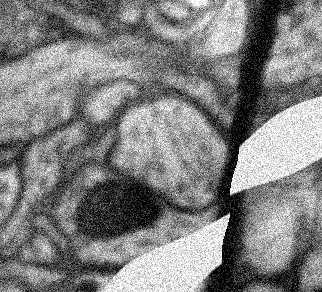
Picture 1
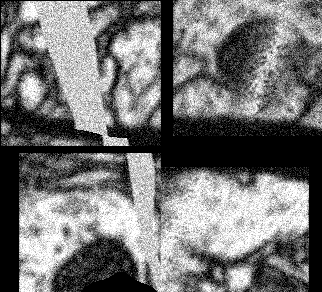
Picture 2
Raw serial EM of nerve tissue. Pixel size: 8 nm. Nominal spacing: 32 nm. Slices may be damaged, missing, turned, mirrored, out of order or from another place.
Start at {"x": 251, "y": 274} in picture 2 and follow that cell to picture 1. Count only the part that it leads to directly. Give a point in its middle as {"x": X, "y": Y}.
{"x": 126, "y": 15}

